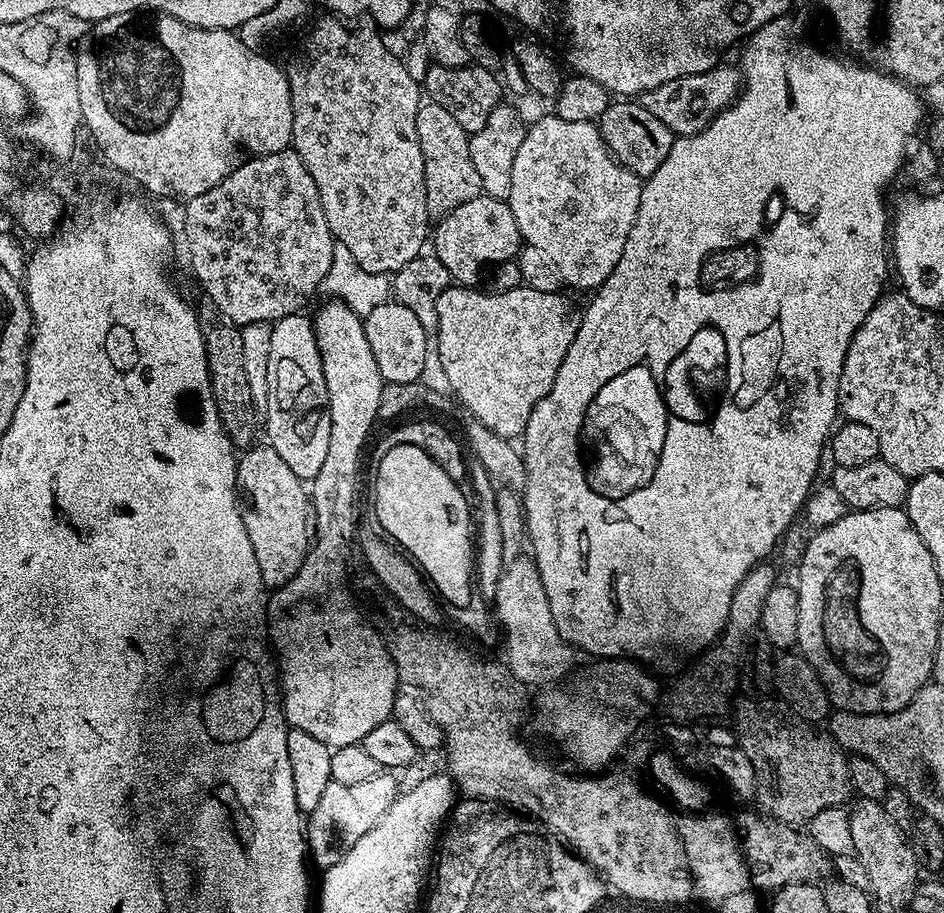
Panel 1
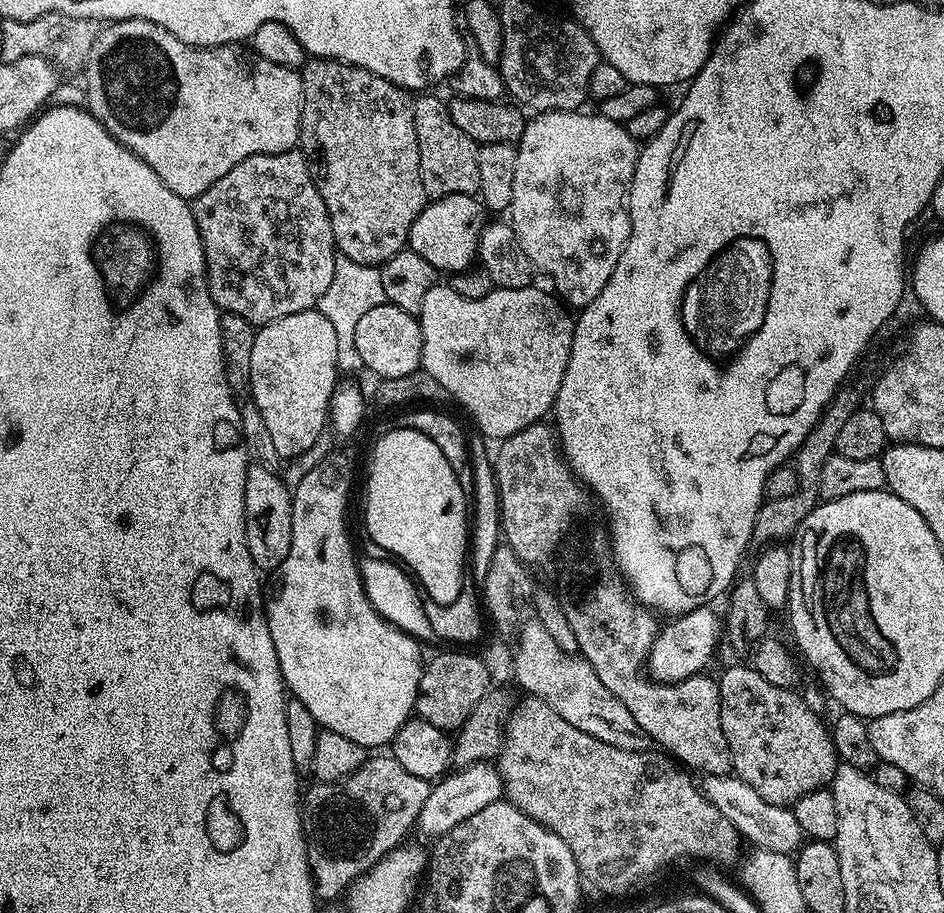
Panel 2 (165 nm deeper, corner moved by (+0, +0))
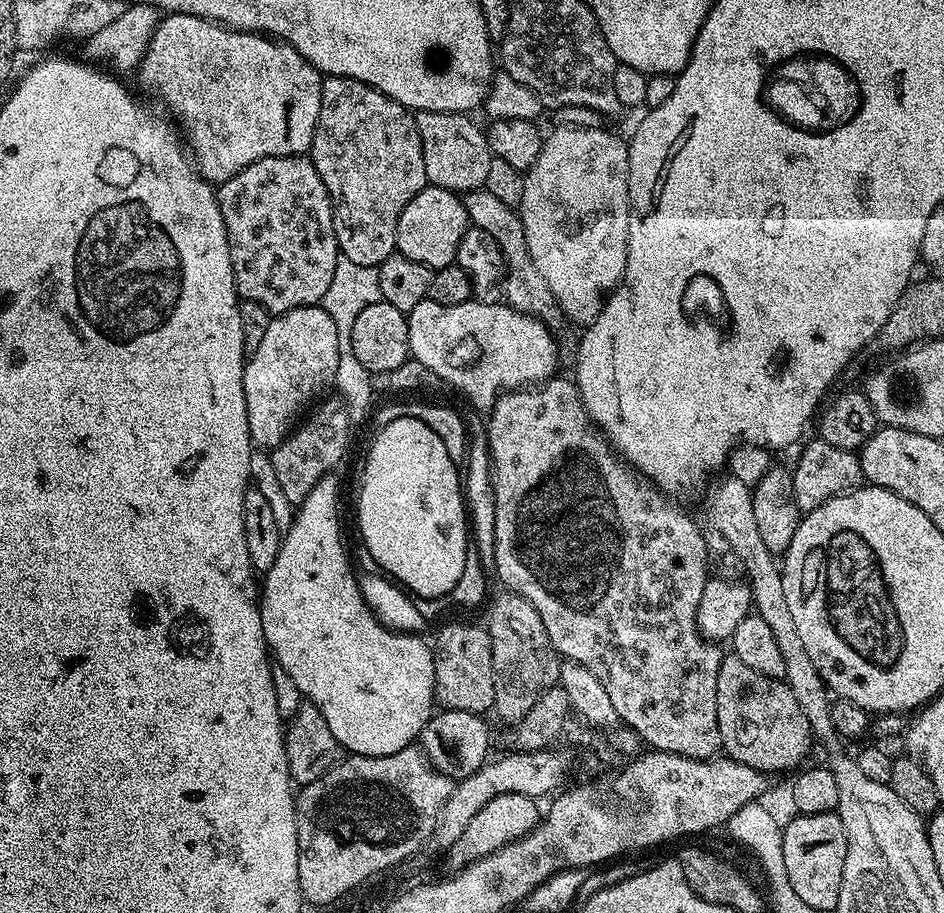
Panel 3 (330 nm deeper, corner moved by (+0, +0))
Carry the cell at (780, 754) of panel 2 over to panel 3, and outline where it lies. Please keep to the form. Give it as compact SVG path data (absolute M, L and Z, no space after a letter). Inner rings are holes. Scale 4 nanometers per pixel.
M731 654L725 655L718 670L718 730L723 751L731 759L765 774L784 772L787 768L799 769L805 763L804 755L811 750L812 743L814 744L810 722L806 722L806 714L802 714L787 683L766 674L758 674L758 670L750 670L750 666L742 662L742 658Z

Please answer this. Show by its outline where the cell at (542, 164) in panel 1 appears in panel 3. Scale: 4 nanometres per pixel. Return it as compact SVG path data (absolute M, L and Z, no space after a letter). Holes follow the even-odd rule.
M556 128L547 133L538 158L528 168L524 177L522 202L518 205L518 215L522 222L522 230L526 234L526 246L532 264L538 266L538 274L546 278L546 286L550 286L552 298L557 309L561 308L574 323L587 326L598 318L604 308L604 301L624 279L624 271L628 269L628 150L622 150L625 141L619 135L608 138L608 130L604 128Z

